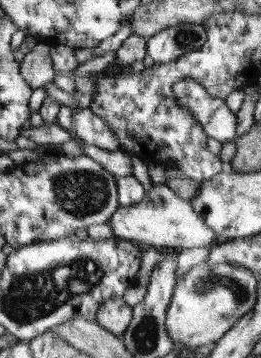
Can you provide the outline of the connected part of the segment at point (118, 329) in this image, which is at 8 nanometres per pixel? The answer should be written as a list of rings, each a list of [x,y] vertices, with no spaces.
[[[111,297],[97,311],[98,324],[123,338],[133,321],[133,305],[125,297]]]

